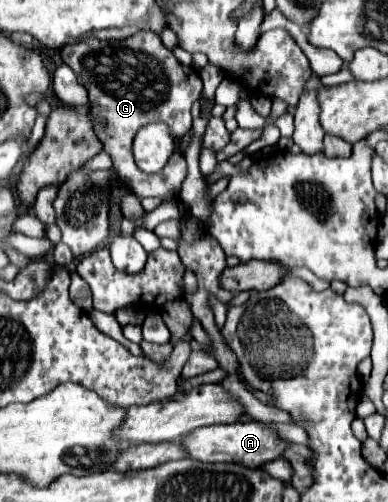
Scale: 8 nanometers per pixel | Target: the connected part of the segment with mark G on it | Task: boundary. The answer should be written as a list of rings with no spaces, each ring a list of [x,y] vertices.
[[[140,31],[124,41],[100,41],[88,37],[76,45],[62,49],[62,61],[74,69],[80,83],[90,95],[90,111],[94,117],[94,131],[104,145],[104,151],[114,161],[114,171],[124,187],[136,197],[160,197],[172,201],[178,199],[182,181],[186,179],[186,159],[174,152],[160,173],[146,175],[140,171],[132,157],[132,139],[142,125],[164,121],[174,137],[184,137],[192,127],[190,109],[200,99],[202,79],[190,67],[184,67],[170,49],[162,45],[162,39],[152,31]]]

